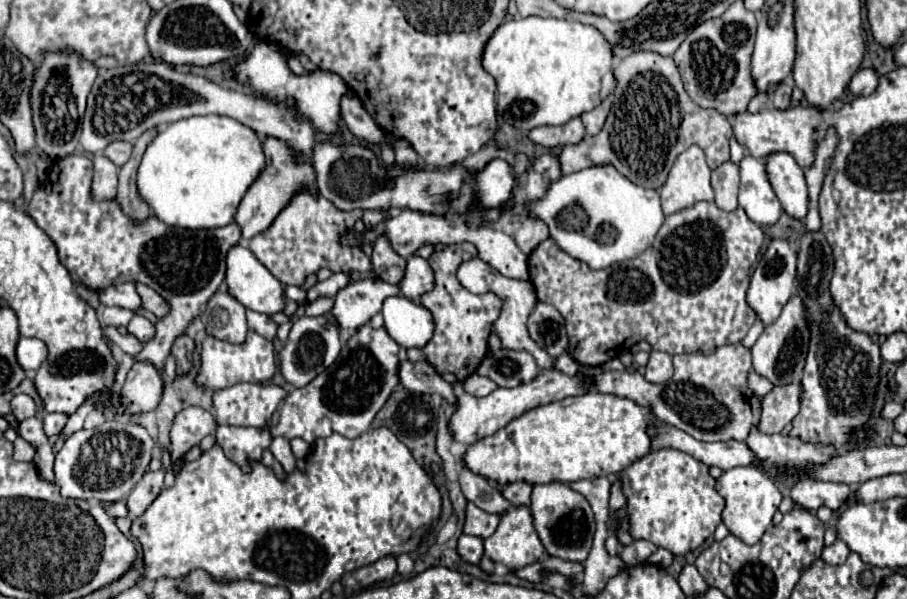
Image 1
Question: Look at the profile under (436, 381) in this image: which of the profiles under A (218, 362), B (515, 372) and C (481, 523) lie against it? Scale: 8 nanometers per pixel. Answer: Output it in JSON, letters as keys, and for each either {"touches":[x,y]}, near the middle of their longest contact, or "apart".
{"A":"apart","B":"apart","C":"apart"}

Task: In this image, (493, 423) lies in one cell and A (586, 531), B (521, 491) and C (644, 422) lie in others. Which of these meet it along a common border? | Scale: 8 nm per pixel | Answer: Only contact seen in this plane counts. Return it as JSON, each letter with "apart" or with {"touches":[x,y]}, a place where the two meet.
{"A":"apart","B":"apart","C":{"touches":[525,412]}}

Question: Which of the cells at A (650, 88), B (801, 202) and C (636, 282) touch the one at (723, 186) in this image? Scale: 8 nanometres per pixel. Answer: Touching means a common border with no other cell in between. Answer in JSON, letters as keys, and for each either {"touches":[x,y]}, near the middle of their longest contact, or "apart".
{"A":{"touches":[720,164]},"B":"apart","C":{"touches":[724,210]}}

